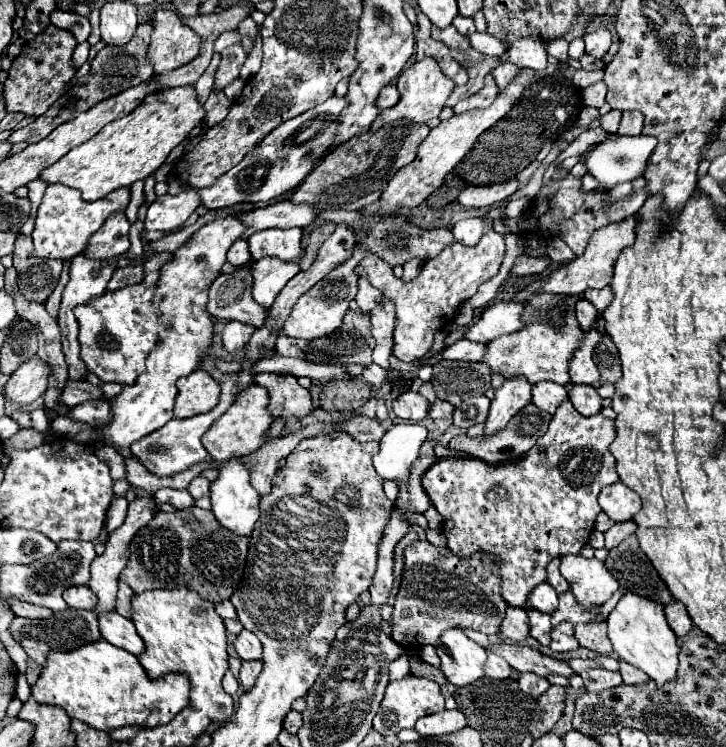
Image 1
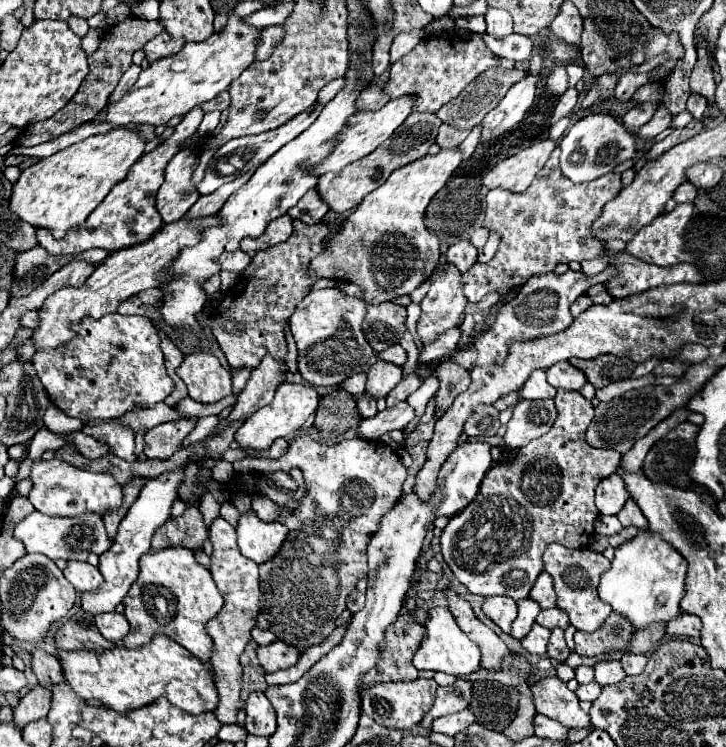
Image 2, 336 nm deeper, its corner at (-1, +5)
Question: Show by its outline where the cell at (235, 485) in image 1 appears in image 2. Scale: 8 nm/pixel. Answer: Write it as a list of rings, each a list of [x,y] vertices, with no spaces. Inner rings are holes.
[[[253,511],[241,515],[237,527],[237,541],[243,557],[257,565],[271,561],[283,547],[289,529],[281,523],[265,523]]]

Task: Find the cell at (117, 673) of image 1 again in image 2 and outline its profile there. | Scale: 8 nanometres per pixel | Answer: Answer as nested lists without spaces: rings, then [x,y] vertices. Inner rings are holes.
[[[165,635],[153,637],[141,649],[115,647],[105,653],[59,651],[59,661],[67,683],[81,699],[99,699],[105,707],[121,713],[149,705],[159,697],[165,697],[175,709],[191,715],[215,711],[219,703],[209,667]]]

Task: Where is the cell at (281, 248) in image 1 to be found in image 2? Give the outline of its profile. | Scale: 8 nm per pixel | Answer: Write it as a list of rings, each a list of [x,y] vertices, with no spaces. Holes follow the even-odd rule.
[[[281,215],[279,219],[271,221],[269,227],[265,229],[265,233],[257,239],[253,237],[245,237],[245,241],[241,239],[241,245],[239,249],[241,251],[259,251],[259,249],[269,249],[277,243],[283,243],[285,239],[289,239],[293,231],[293,219],[289,215]]]

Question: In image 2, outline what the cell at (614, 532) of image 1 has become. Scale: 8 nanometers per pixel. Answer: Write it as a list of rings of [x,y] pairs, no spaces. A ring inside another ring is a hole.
[[[629,499],[625,503],[625,507],[617,513],[617,519],[621,521],[623,527],[627,527],[627,525],[635,525],[639,529],[645,529],[647,527],[647,519],[645,519],[645,515],[641,513],[641,509],[637,507],[637,503],[633,499]]]

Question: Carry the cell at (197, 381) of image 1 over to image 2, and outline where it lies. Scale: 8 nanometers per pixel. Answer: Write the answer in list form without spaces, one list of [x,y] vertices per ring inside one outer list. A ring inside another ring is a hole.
[[[205,351],[187,355],[177,367],[177,375],[185,381],[189,397],[199,403],[215,403],[233,393],[231,371],[215,355]]]

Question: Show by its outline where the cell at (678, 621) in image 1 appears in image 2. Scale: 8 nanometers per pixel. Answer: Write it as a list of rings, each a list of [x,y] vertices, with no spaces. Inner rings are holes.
[[[681,613],[681,617],[667,623],[667,635],[679,635],[679,637],[699,637],[701,621],[689,613]]]

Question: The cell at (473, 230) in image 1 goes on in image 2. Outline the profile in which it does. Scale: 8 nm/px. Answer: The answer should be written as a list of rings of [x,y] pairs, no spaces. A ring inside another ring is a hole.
[[[459,239],[447,249],[445,257],[449,265],[455,265],[457,269],[461,269],[461,273],[465,273],[477,263],[477,249],[469,241]]]

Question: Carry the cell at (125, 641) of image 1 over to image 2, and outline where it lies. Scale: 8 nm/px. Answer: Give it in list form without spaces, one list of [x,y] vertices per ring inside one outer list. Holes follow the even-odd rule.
[[[101,613],[95,617],[95,625],[99,629],[99,633],[113,643],[121,643],[123,637],[129,633],[129,623],[121,613]]]

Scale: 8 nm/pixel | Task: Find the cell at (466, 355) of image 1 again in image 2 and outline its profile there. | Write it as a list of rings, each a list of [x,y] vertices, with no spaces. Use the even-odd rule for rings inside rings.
[[[391,345],[391,347],[387,347],[385,351],[379,351],[379,353],[377,353],[377,359],[401,367],[401,365],[407,361],[407,351],[405,351],[401,345]]]

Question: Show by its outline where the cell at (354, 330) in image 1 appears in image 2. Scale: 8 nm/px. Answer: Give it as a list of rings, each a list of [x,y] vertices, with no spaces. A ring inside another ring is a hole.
[[[391,301],[375,307],[367,305],[363,331],[373,351],[381,351],[399,343],[405,333],[405,307]]]

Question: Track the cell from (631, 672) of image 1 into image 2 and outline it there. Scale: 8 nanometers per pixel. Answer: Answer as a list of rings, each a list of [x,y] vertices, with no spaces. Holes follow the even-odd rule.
[[[627,653],[625,657],[621,657],[621,665],[623,665],[623,671],[625,671],[627,675],[639,675],[639,673],[643,673],[647,661],[649,661],[647,655]]]

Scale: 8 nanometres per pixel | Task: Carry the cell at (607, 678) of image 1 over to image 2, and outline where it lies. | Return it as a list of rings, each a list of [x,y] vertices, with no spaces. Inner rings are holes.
[[[597,681],[587,683],[587,685],[579,685],[577,691],[575,691],[575,695],[577,695],[581,701],[595,701],[595,699],[599,697],[599,693],[601,693],[601,687],[597,685]]]

